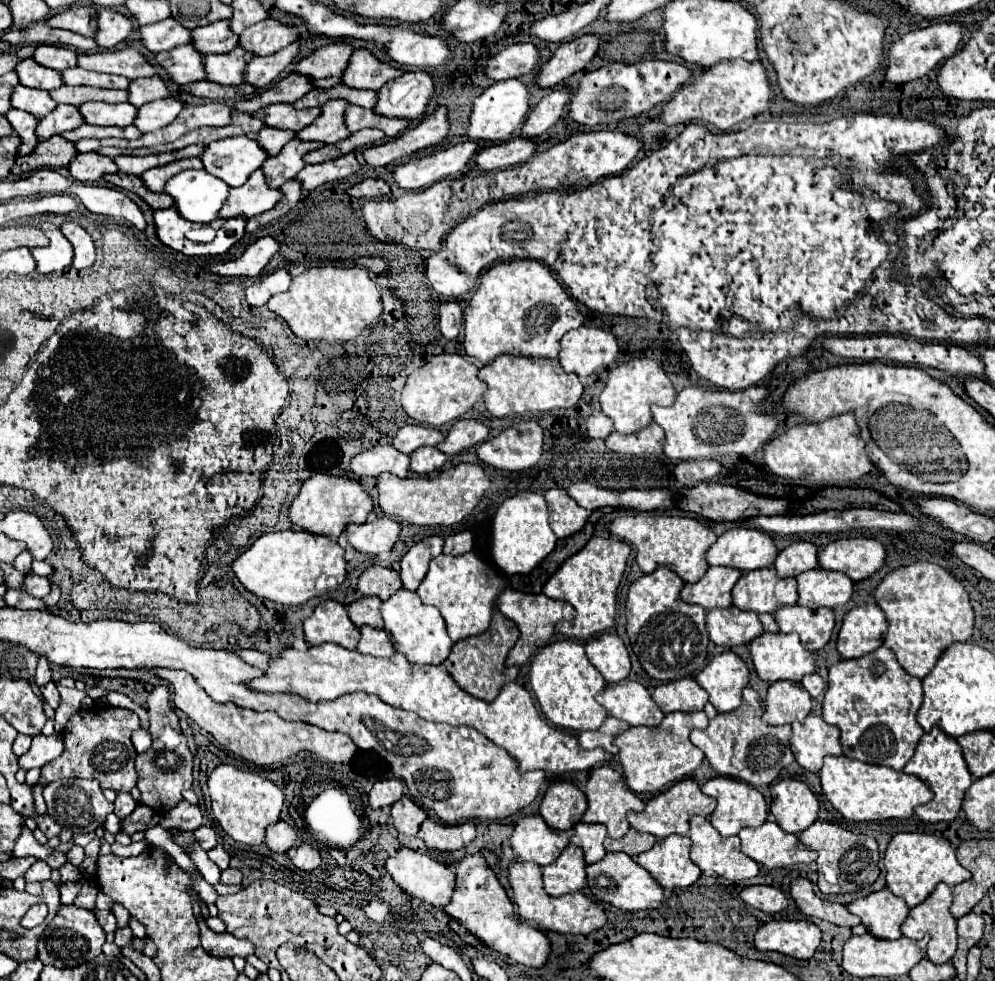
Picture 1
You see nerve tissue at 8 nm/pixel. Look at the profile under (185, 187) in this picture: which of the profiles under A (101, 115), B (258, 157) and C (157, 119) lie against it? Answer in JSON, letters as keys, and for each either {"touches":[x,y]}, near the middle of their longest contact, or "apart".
{"A":"apart","B":{"touches":[217,177]},"C":"apart"}

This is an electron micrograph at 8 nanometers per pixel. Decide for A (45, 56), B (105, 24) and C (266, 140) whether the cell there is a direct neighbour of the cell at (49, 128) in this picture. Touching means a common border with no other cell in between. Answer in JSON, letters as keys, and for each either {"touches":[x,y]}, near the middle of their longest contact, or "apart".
{"A":"apart","B":"apart","C":"apart"}

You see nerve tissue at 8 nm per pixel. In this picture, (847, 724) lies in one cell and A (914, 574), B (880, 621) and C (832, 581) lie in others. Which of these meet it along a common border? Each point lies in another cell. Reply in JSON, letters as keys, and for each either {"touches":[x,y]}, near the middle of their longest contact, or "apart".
{"A":{"touches":[900,664]},"B":{"touches":[863,655]},"C":"apart"}

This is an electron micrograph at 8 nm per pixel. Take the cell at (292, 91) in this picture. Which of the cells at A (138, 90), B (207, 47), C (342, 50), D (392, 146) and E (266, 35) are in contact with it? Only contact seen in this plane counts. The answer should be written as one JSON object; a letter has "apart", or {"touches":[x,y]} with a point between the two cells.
{"A":"apart","B":"apart","C":{"touches":[303,76]},"D":"apart","E":"apart"}

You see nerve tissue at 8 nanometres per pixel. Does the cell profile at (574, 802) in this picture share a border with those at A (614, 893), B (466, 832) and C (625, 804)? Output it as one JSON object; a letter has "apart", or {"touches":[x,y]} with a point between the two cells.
{"A":"apart","B":"apart","C":{"touches":[587,803]}}

